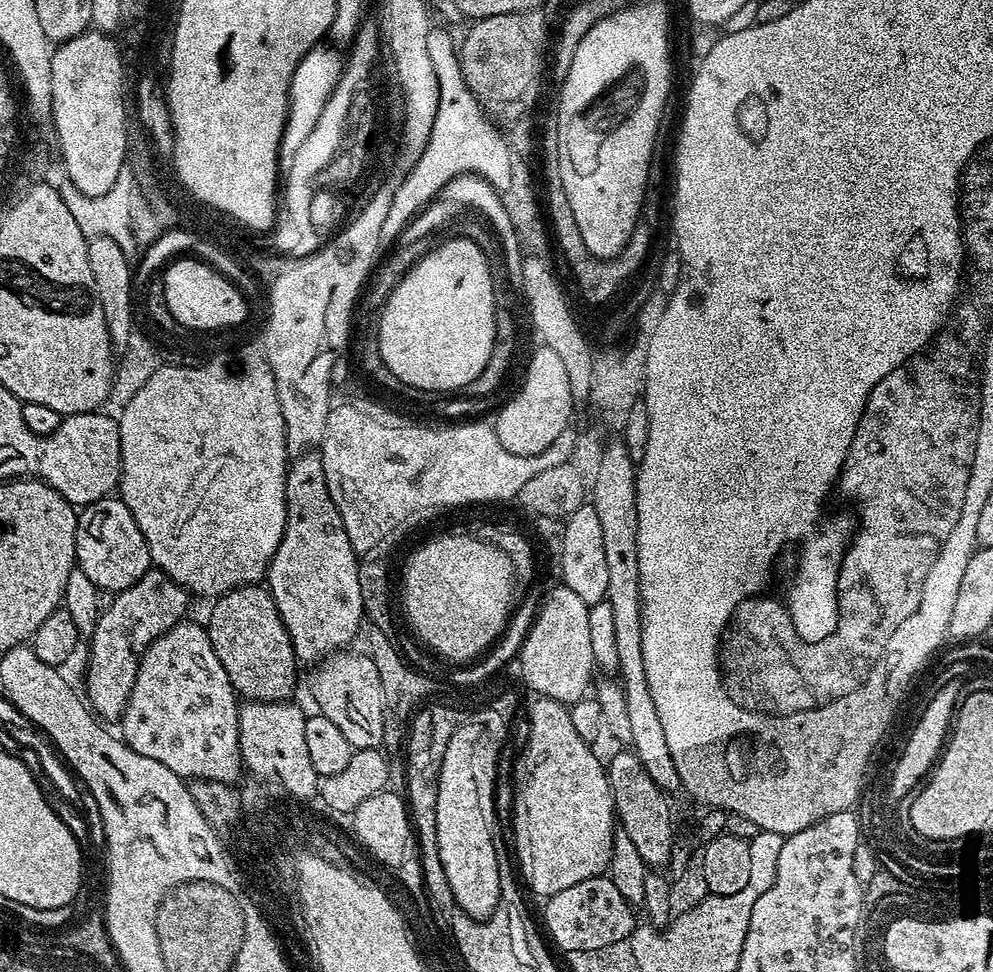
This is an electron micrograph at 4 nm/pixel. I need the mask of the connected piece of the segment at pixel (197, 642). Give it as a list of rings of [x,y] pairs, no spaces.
[[[181,620],[145,650],[134,678],[134,690],[130,690],[130,698],[118,721],[118,732],[124,743],[138,750],[138,754],[154,758],[154,762],[162,762],[162,766],[166,766],[166,770],[174,770],[174,774],[192,780],[235,785],[240,768],[245,767],[240,756],[238,730],[241,701],[226,674],[226,666],[218,662],[218,654],[214,654],[214,646],[210,646],[207,627],[203,623],[191,624],[190,620]]]

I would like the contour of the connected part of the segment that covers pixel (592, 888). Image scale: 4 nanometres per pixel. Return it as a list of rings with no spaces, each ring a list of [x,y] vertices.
[[[608,874],[591,876],[582,882],[574,882],[574,886],[570,886],[566,890],[558,890],[558,894],[547,897],[547,899],[543,901],[543,904],[543,931],[546,933],[547,939],[551,941],[553,945],[556,943],[557,946],[561,948],[561,953],[564,954],[570,951],[590,951],[597,950],[604,946],[612,946],[614,943],[628,940],[632,935],[632,931],[638,927],[638,920],[636,920],[635,914],[632,913],[635,912],[633,905],[629,904],[628,900],[622,896],[622,890],[618,890],[618,886],[614,884],[611,875]]]

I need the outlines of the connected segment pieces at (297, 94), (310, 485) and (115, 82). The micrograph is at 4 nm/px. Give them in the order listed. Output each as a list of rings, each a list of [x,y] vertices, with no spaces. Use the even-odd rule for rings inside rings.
[[[328,43],[315,44],[302,58],[298,70],[294,70],[294,78],[288,91],[288,120],[284,123],[284,133],[280,139],[278,168],[281,173],[285,174],[290,170],[294,154],[301,149],[302,142],[305,142],[310,130],[317,125],[323,107],[326,106],[327,99],[330,98],[340,78],[340,73],[344,71],[345,57],[342,54],[340,57],[339,50]]]
[[[319,451],[304,452],[288,465],[286,474],[286,530],[274,558],[268,563],[266,587],[278,606],[278,614],[290,634],[294,654],[301,665],[315,665],[330,652],[338,652],[349,647],[352,639],[357,639],[366,620],[362,586],[358,586],[358,570],[361,561],[350,546],[346,526],[342,526],[342,514],[330,498],[326,486],[326,470],[322,470]]]
[[[89,30],[82,35],[76,36],[76,42],[69,40],[63,41],[52,53],[52,65],[50,74],[52,75],[52,124],[56,128],[56,140],[60,143],[58,146],[58,156],[64,159],[64,172],[68,175],[68,184],[80,191],[83,196],[105,196],[114,186],[120,172],[125,171],[128,153],[128,137],[130,135],[130,123],[128,124],[128,112],[124,109],[124,94],[126,95],[126,81],[123,76],[124,60],[121,56],[121,45],[116,40],[112,41],[111,35]]]

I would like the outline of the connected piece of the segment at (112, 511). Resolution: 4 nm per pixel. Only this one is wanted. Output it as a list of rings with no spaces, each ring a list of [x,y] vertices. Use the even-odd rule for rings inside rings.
[[[115,495],[105,496],[93,504],[85,504],[76,517],[76,562],[83,574],[101,592],[118,593],[134,586],[142,574],[153,567],[146,538],[134,522],[134,514],[126,502]]]

